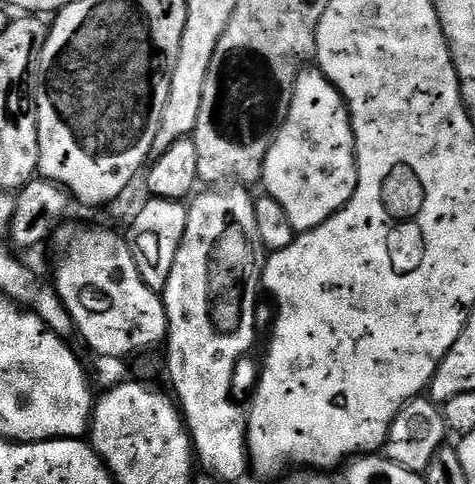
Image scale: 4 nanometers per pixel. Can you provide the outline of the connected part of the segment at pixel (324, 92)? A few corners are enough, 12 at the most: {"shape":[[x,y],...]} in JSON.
{"shape":[[305,68],[263,191],[297,234],[354,198],[348,103]]}

